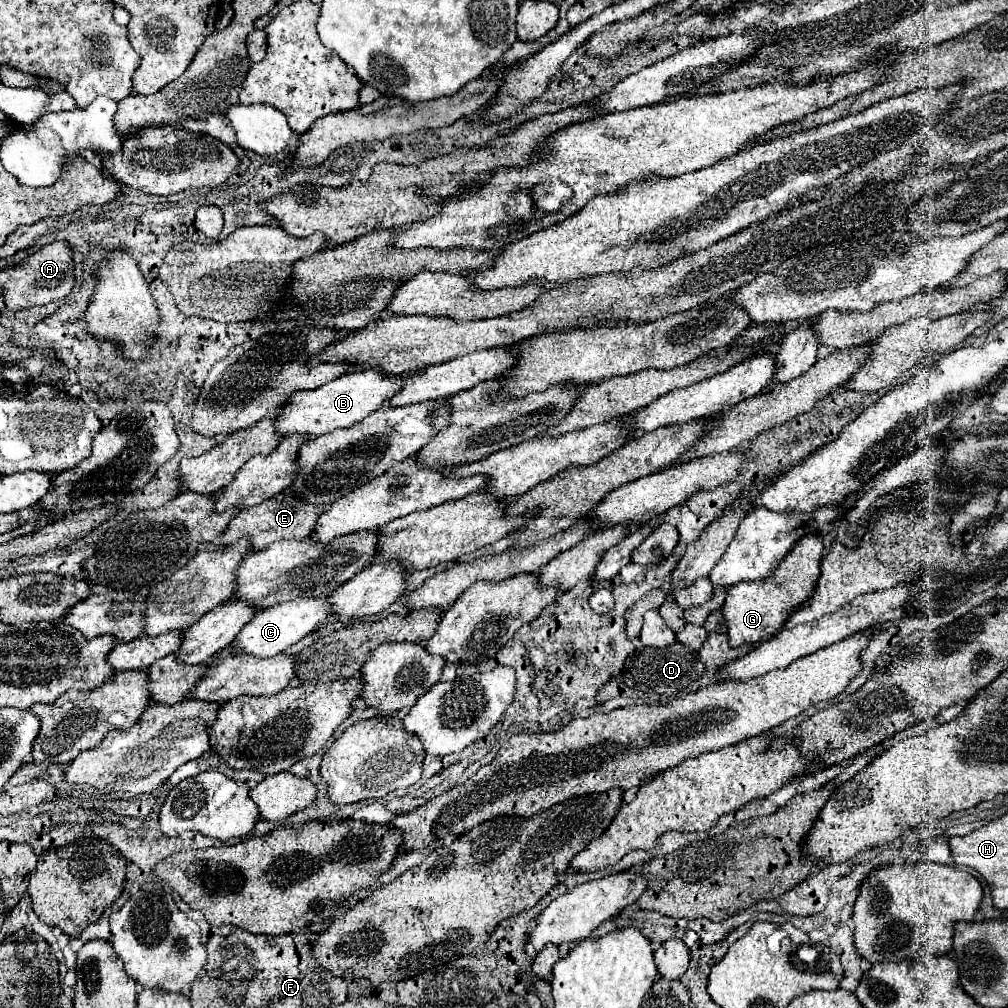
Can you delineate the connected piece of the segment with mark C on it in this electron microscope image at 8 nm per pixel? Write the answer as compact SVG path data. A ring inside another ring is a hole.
M318 597L318 599L292 599L288 603L280 603L276 607L258 611L252 621L248 623L248 627L244 627L244 631L240 631L236 635L236 639L232 641L232 651L238 655L252 655L258 659L264 657L274 657L278 653L282 653L284 649L288 649L290 645L298 643L302 637L306 637L308 633L312 633L318 623L328 619L328 611L324 611L324 599L326 597Z

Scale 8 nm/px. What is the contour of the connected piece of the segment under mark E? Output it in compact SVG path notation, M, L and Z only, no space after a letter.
M278 493L276 497L264 501L256 507L238 511L234 515L234 519L228 523L228 527L220 533L216 543L230 545L232 541L236 541L240 537L248 537L250 551L260 551L278 539L308 539L308 531L312 531L312 523L316 523L316 515L320 515L320 511L322 511L322 507L318 507L318 505L308 505L300 499L296 499L294 495Z

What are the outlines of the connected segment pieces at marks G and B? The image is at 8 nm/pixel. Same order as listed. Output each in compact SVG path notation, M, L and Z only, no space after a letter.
M806 535L804 539L800 539L800 543L796 543L790 555L784 557L780 567L774 571L772 579L766 579L764 583L738 583L736 587L732 587L722 607L724 619L728 623L730 645L740 647L748 643L766 641L772 635L776 635L788 621L788 615L792 615L814 593L816 581L820 577L820 559L822 537Z
M354 371L346 373L334 381L328 381L326 385L312 389L312 391L296 391L294 395L288 397L288 401L282 405L280 415L276 417L274 429L280 437L288 437L294 433L308 435L308 437L318 437L332 433L334 429L354 425L356 421L364 419L372 411L380 409L380 403L400 387L402 377L392 377L388 379L386 375L380 375L380 371Z

